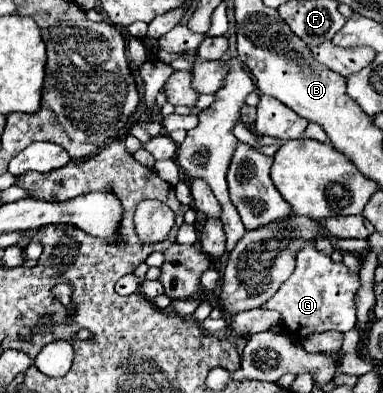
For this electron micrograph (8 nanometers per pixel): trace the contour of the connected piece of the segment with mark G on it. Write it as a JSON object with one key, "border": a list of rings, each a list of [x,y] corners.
{"border":[[[304,243],[304,247],[296,253],[296,271],[262,307],[278,311],[282,315],[280,321],[284,329],[296,339],[304,339],[312,333],[324,333],[330,329],[346,333],[356,325],[354,295],[358,287],[358,277],[352,275],[344,263],[332,261],[332,257],[318,251],[314,243]]]}

